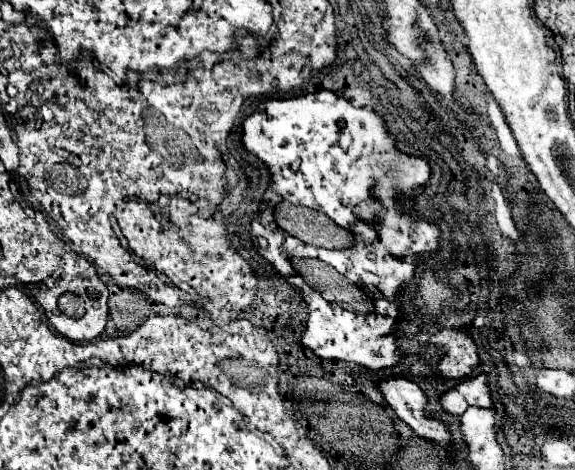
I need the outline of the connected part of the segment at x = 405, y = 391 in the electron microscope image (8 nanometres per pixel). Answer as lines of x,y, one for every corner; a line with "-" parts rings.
394,375
394,377
382,379
378,383
378,389
380,389
380,395
384,397
384,401
394,409
394,413
404,423
408,423
420,437
432,439
444,447
450,445
450,439
448,439
450,435
448,435
444,423
424,415
424,405
428,399
416,383
412,383
406,377

